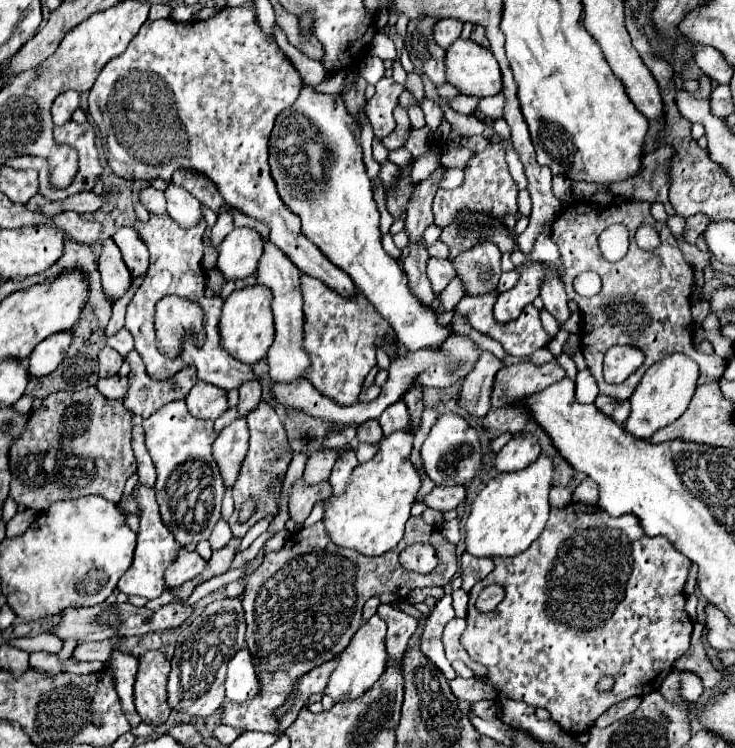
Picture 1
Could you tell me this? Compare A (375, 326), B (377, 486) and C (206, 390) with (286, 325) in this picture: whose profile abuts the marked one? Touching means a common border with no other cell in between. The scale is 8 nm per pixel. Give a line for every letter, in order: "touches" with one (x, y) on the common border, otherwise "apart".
A: touches (304, 326)
B: apart
C: apart

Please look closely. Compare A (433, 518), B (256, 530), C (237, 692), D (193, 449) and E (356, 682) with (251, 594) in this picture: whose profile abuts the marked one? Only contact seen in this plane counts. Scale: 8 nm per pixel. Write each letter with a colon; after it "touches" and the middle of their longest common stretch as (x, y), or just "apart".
A: touches (428, 523)
B: apart
C: touches (256, 675)
D: apart
E: touches (350, 639)

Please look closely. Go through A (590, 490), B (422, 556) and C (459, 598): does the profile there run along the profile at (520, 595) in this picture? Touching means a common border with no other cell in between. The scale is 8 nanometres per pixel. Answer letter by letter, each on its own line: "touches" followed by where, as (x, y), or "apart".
A: touches (584, 503)
B: apart
C: touches (468, 605)

